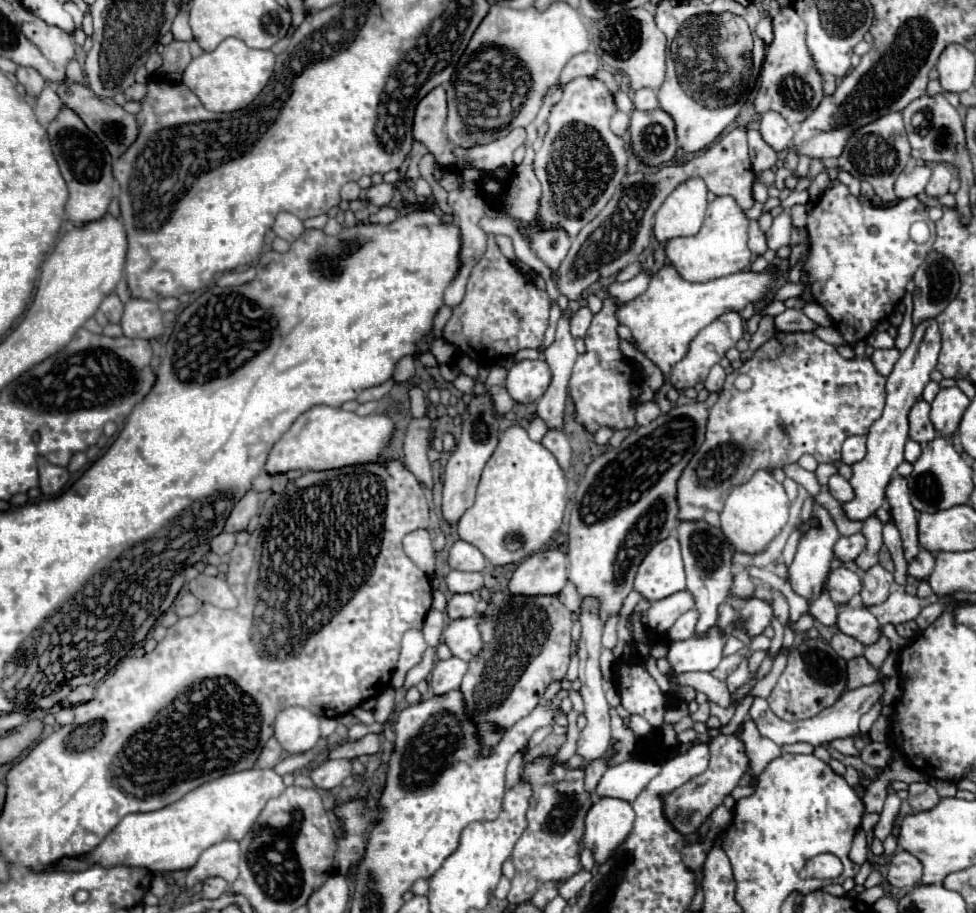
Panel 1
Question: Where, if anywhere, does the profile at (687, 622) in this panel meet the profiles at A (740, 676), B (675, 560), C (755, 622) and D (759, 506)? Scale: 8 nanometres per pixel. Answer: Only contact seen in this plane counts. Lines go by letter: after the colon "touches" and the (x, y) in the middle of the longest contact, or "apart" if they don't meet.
A: apart
B: apart
C: apart
D: apart

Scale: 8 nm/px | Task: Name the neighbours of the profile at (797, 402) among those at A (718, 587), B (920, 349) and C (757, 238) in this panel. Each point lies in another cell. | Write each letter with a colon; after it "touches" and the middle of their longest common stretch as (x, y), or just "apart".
A: touches (690, 521)
B: touches (883, 406)
C: apart

